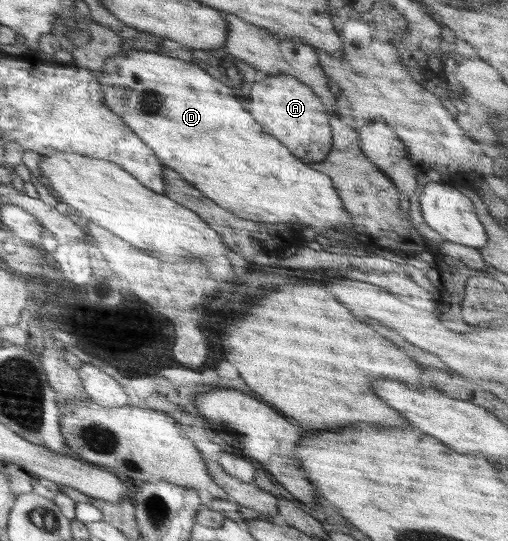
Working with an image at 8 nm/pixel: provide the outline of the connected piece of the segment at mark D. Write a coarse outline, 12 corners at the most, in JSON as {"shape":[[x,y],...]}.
{"shape":[[109,57],[104,104],[216,205],[351,229],[333,181],[197,65]]}

